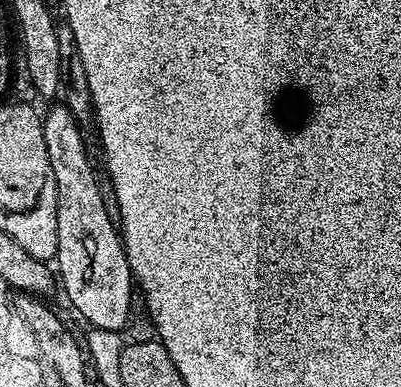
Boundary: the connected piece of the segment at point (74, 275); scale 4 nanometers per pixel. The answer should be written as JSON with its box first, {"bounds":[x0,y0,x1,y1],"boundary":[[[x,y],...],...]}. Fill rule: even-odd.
{"bounds":[42,105,133,332],"boundary":[[[58,105],[58,107],[51,107],[42,116],[43,121],[43,132],[45,133],[45,149],[49,149],[49,165],[53,165],[53,177],[55,178],[55,184],[57,185],[57,253],[55,254],[54,262],[59,263],[59,269],[57,267],[57,279],[61,284],[63,283],[63,291],[67,294],[67,299],[69,302],[75,306],[74,314],[87,322],[92,328],[113,330],[117,332],[122,332],[124,330],[123,326],[127,323],[127,318],[131,315],[131,287],[133,291],[133,276],[131,273],[131,266],[127,260],[127,254],[123,248],[123,236],[117,226],[116,220],[113,218],[112,208],[103,200],[103,191],[99,188],[99,179],[95,176],[95,171],[91,168],[91,159],[87,156],[87,143],[83,140],[85,136],[85,131],[82,127],[79,127],[77,120],[74,119],[73,113],[70,109],[64,105]]]}

